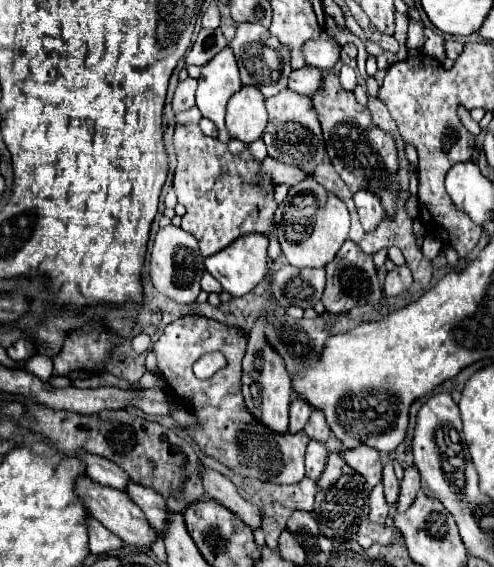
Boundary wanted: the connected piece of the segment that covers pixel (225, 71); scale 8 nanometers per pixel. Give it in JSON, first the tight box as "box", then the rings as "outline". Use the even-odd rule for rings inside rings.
{"box":[196,48,242,144],"outline":[[[224,48],[218,52],[208,64],[202,66],[202,74],[198,80],[198,90],[196,90],[196,106],[202,112],[204,118],[212,120],[220,136],[218,140],[228,144],[230,136],[224,128],[224,114],[226,114],[226,104],[232,94],[236,94],[242,88],[236,58],[230,48]]]}

